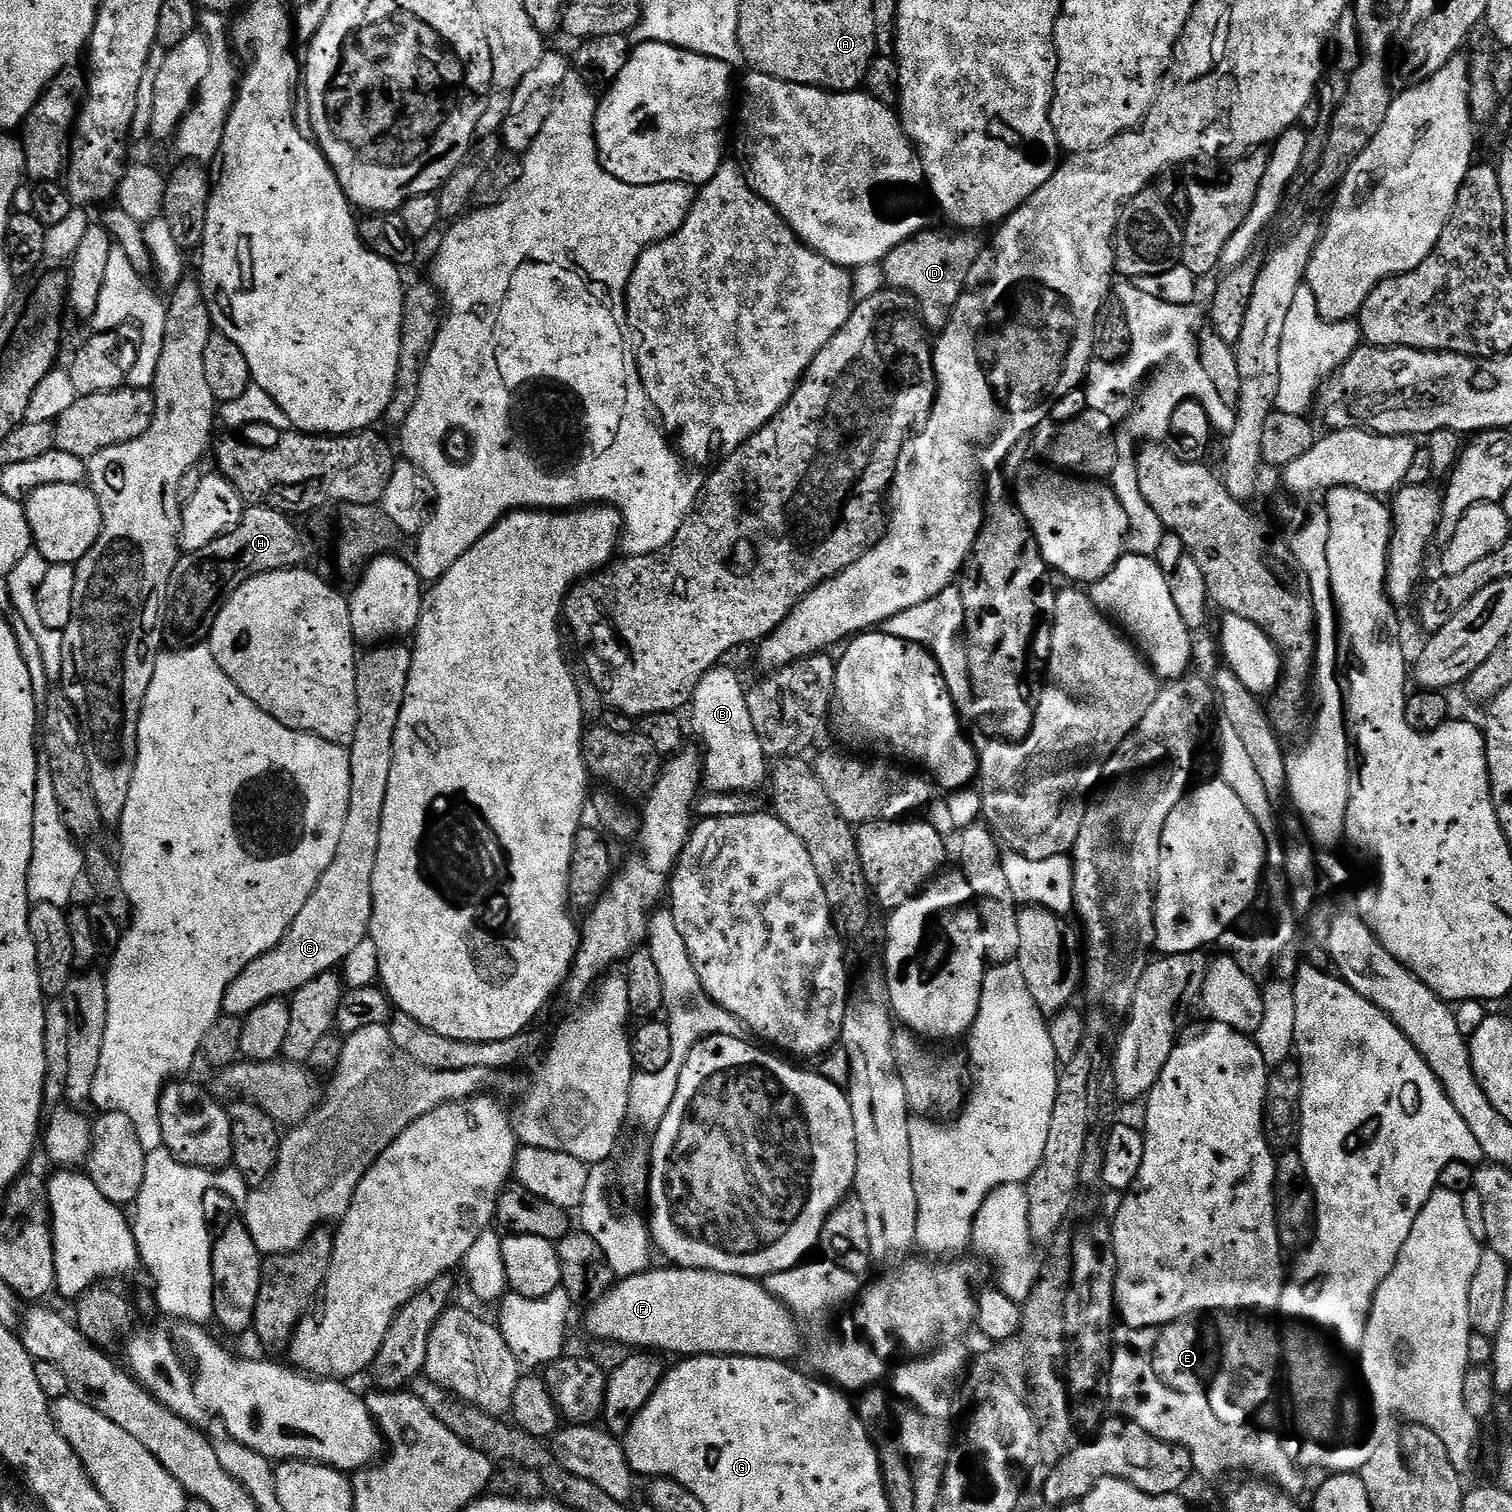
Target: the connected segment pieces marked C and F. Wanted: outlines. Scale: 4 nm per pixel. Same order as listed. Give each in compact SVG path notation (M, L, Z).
M384 642L359 657L356 665L358 726L348 748L350 754L350 810L342 825L342 842L334 862L322 874L306 906L286 930L282 942L266 954L254 958L242 974L230 982L224 995L225 1016L250 1014L262 1002L291 997L306 982L324 972L339 969L346 954L369 935L372 923L372 883L374 862L378 858L378 838L382 838L382 806L386 806L386 786L390 786L390 766L394 758L394 730L406 698L412 650L404 642Z
M652 1266L645 1272L617 1279L602 1299L585 1311L585 1330L600 1340L633 1344L636 1350L677 1352L680 1358L757 1356L795 1361L800 1352L801 1325L759 1279L729 1272L663 1267Z

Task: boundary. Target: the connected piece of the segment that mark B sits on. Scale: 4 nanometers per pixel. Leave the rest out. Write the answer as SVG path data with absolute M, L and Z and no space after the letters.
M724 667L711 668L693 689L690 701L690 732L704 743L702 784L710 792L755 793L769 779L770 760L750 719L745 685L740 685L734 669Z

